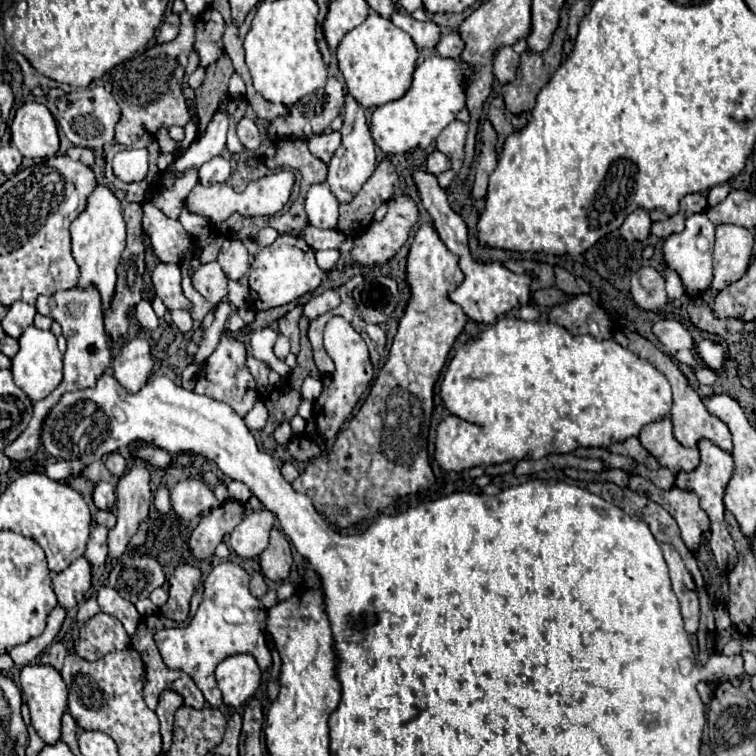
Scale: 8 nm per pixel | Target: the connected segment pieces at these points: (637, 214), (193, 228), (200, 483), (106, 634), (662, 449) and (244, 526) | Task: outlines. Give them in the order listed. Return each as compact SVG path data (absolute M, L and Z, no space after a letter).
M636 209L632 215L626 217L626 221L620 227L620 233L626 241L644 241L650 235L650 229L650 215L644 209Z
M184 207L184 211L182 211L182 215L180 215L180 223L184 225L184 229L190 233L190 235L202 235L202 231L206 229L206 225L208 225L208 221L204 219L204 217L198 217L198 215L192 215L192 213L188 213L188 209Z
M184 479L172 487L172 507L182 519L194 519L206 511L220 507L214 491L204 479Z
M98 613L86 623L80 623L78 637L64 641L64 647L68 653L80 655L86 661L96 661L116 649L128 649L130 637L116 617Z
M668 417L658 419L642 427L640 431L640 443L646 447L648 453L652 453L662 467L668 467L670 471L688 471L696 467L700 461L698 447L684 447L676 441L672 435L672 423Z
M268 509L248 513L230 533L230 547L244 559L258 557L268 547L268 533L272 525L274 515Z

